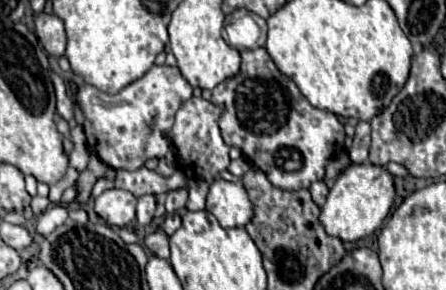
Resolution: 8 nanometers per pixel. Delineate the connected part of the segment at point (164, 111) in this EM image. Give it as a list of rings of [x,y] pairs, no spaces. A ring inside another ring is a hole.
[[[154,65],[144,77],[124,87],[120,93],[108,95],[98,91],[96,87],[84,83],[78,85],[76,91],[70,93],[74,103],[80,105],[84,113],[84,133],[88,149],[98,155],[98,159],[112,169],[136,171],[144,167],[144,163],[152,157],[160,157],[158,151],[164,145],[172,145],[170,137],[162,137],[170,133],[174,125],[174,115],[184,101],[192,97],[190,83],[180,75],[178,67],[170,65]]]

